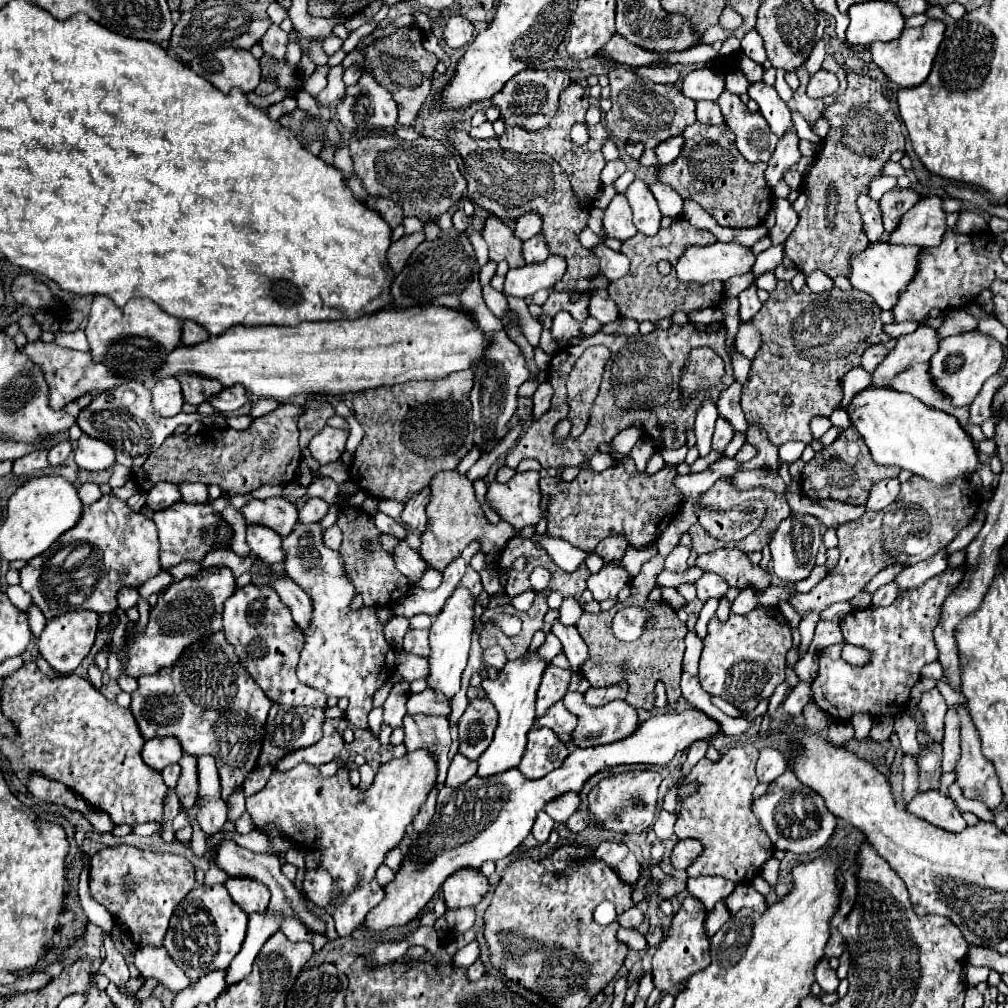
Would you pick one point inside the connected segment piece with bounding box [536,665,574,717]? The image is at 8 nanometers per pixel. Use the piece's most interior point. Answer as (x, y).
(554, 686)

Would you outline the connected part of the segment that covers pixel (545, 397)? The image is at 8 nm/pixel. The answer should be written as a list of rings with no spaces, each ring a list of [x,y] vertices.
[[[548,381],[540,384],[533,395],[533,420],[539,419],[542,415],[544,415],[544,413],[549,410],[551,406],[551,399],[553,397],[554,390],[552,386],[547,382]]]

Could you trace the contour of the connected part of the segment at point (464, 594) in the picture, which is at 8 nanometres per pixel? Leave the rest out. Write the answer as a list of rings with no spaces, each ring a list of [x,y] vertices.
[[[458,585],[458,589],[448,597],[444,609],[438,613],[430,627],[430,677],[428,687],[444,693],[446,697],[454,697],[456,691],[460,689],[460,677],[468,661],[468,651],[470,651],[470,641],[472,641],[472,629],[474,629],[474,605],[476,597],[470,593],[468,587]]]

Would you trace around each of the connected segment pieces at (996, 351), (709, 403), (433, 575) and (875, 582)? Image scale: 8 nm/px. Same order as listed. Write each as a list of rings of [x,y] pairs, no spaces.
[[[970,331],[970,333],[946,337],[940,341],[938,351],[930,359],[930,363],[932,363],[930,373],[936,381],[936,385],[954,401],[954,405],[962,407],[962,405],[972,403],[974,397],[978,395],[980,387],[984,385],[984,381],[1000,371],[1002,359],[1004,359],[1002,345],[994,337],[984,335],[980,331]]]
[[[704,399],[700,409],[698,409],[698,415],[696,415],[696,425],[694,425],[694,431],[696,431],[696,447],[700,449],[700,457],[706,457],[710,453],[710,443],[712,443],[712,433],[714,433],[714,423],[718,419],[718,413],[716,413],[716,401],[712,399]]]
[[[428,569],[428,573],[424,573],[422,577],[424,577],[424,579],[420,581],[420,587],[426,589],[426,591],[436,589],[436,587],[440,585],[440,581],[442,581],[442,573],[436,571],[436,569]]]
[[[892,565],[892,567],[888,567],[886,571],[880,571],[868,585],[866,585],[866,591],[870,591],[870,593],[874,593],[880,585],[886,585],[886,583],[892,583],[894,579],[896,579],[896,575],[902,571],[904,567],[900,567],[900,565]]]

